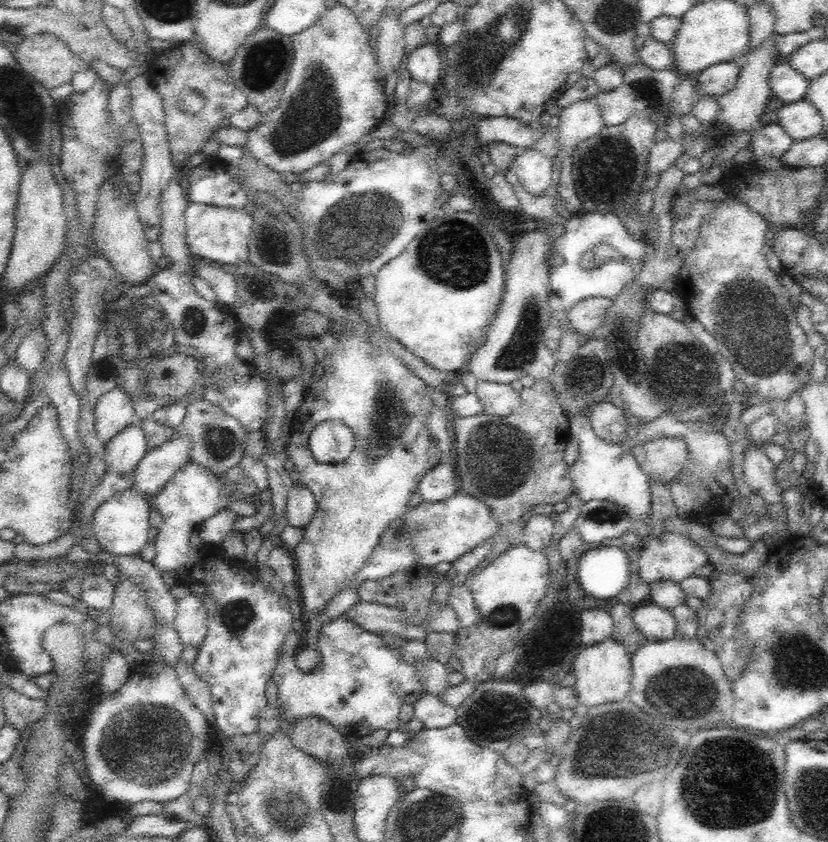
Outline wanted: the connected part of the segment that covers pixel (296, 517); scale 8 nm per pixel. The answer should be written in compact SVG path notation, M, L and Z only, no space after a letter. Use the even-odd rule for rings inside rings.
M297 483L290 487L285 512L288 524L297 527L306 527L312 520L317 509L314 493L306 485Z

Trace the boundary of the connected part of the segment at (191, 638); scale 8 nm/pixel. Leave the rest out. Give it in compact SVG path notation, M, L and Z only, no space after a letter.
M191 592L177 601L173 627L185 646L199 648L208 634L208 611L198 596Z

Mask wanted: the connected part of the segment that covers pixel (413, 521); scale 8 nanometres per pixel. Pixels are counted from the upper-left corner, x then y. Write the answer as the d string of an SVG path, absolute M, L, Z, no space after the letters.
M460 492L452 494L442 502L423 500L415 507L410 507L404 518L405 531L414 548L416 564L428 568L433 568L439 562L454 564L482 541L500 532L499 524L494 520L490 509L477 498Z

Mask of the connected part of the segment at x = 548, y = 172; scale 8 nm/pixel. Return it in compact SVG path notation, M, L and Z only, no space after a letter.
M532 147L516 156L510 165L510 170L528 194L540 196L554 184L552 181L553 162L553 159L544 156L543 152Z

